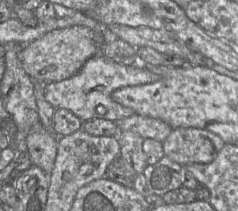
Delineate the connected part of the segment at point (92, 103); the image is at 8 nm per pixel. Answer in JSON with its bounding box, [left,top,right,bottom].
[45,54,160,122]

